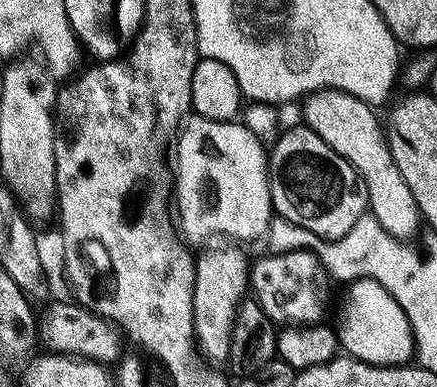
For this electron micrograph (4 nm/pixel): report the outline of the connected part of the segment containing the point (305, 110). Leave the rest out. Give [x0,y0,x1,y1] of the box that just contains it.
[301,89,420,242]

